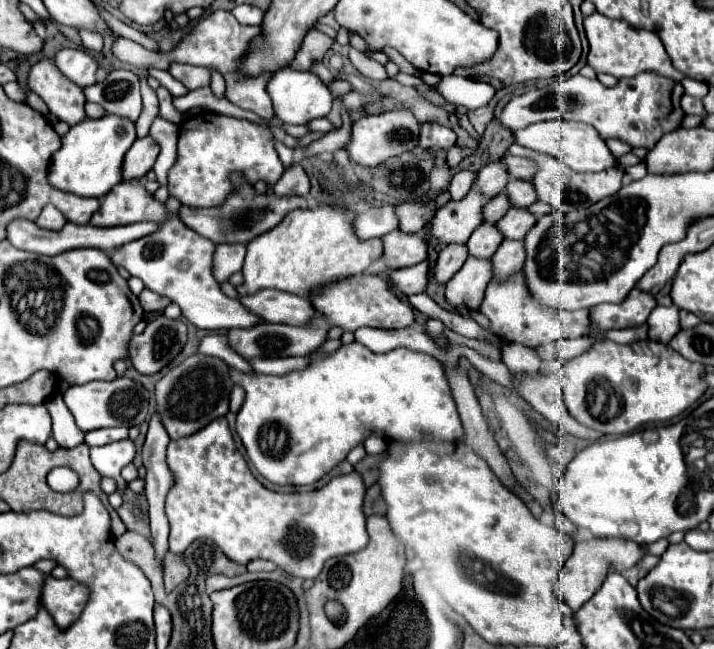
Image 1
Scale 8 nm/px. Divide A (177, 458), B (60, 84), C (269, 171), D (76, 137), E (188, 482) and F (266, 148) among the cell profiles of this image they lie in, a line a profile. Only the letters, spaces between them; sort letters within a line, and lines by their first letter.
A E
B
C F
D

